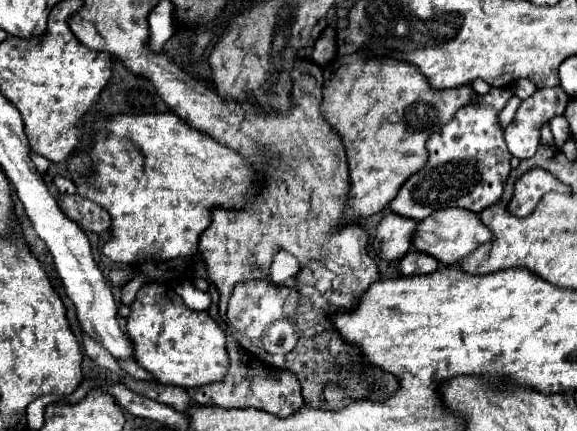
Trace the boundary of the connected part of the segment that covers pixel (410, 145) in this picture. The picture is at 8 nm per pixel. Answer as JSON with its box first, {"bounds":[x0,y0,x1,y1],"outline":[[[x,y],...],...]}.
{"bounds":[322,53,478,221],"outline":[[[366,53],[334,57],[334,61],[324,67],[322,91],[322,113],[342,135],[348,155],[348,167],[352,177],[352,201],[348,201],[344,215],[350,221],[382,211],[398,195],[400,187],[428,163],[428,137],[436,129],[446,125],[460,107],[472,103],[478,97],[470,85],[460,85],[456,89],[432,89],[432,85],[428,85],[428,79],[414,65],[408,65],[406,61],[396,61],[392,57],[370,57]]]}

